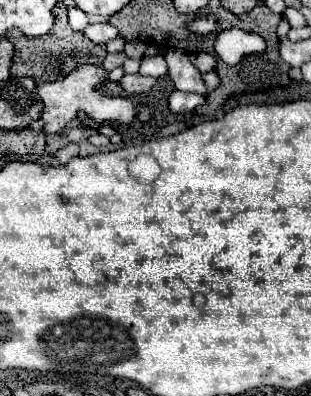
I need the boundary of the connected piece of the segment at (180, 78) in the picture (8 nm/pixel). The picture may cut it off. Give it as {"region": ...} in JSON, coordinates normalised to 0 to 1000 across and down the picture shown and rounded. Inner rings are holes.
{"region":[[[540,124],[527,136],[540,157],[540,187],[559,207],[559,222],[579,232],[630,232],[662,237],[662,212],[630,167],[617,167],[608,139],[585,126]]]}

